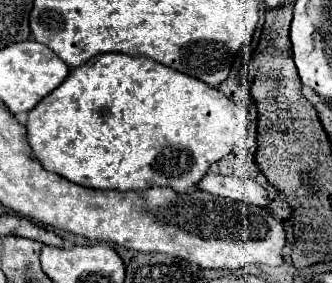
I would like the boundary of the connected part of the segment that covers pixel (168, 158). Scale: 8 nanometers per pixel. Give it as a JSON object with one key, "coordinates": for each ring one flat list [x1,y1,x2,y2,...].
{"coordinates":[[105,53,89,59,85,65,75,67,69,77,53,91,49,97,45,97,43,107,41,103,29,111,27,119,27,131,29,131,29,145,41,163,57,173,65,175,69,181,79,183,83,187,95,187,95,189,119,189,119,191,139,191,139,189,149,189,149,187,171,187,177,193,185,193,189,189,195,189,197,181,207,173,207,169,223,159,231,151,231,141,233,141,233,103,215,87,205,85,203,81,197,81,189,75,183,75,179,71,173,71,157,61,151,61,147,57,131,57,125,53]]}

